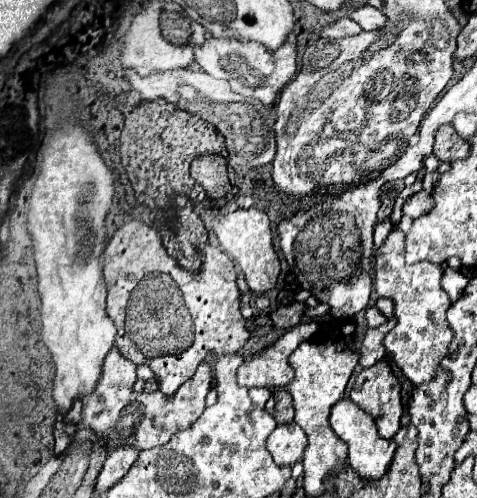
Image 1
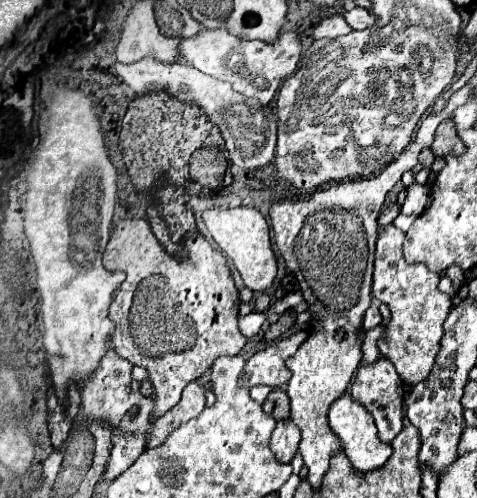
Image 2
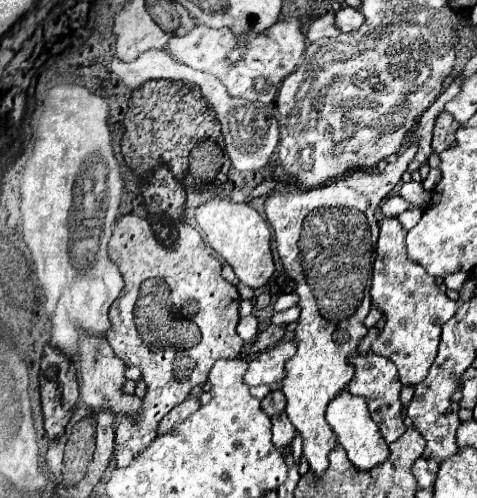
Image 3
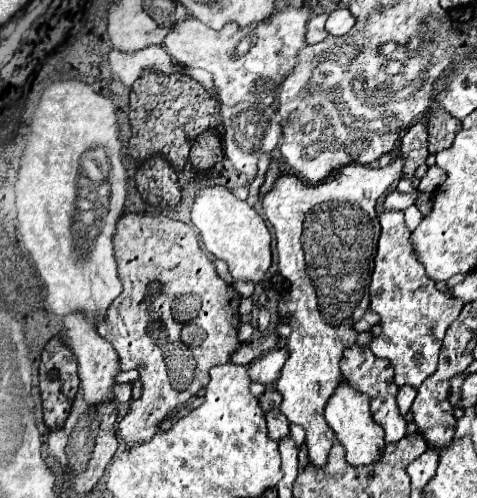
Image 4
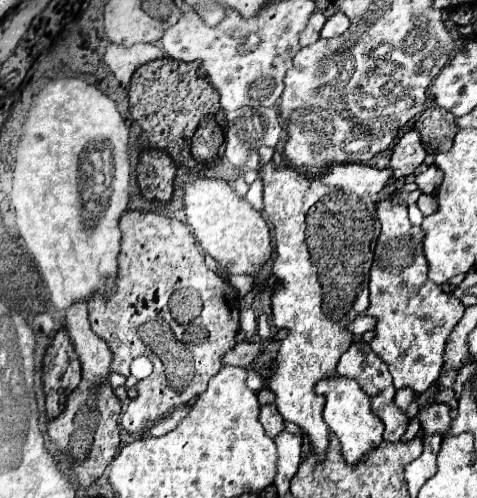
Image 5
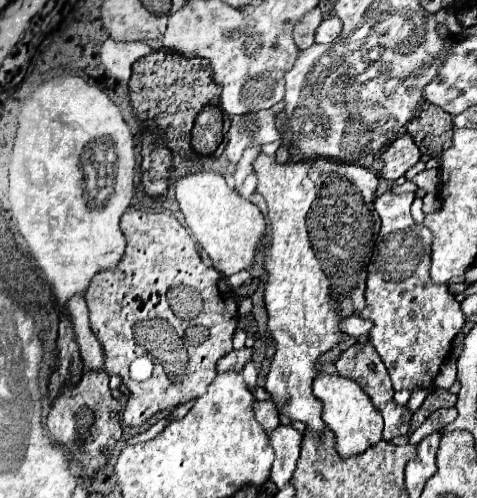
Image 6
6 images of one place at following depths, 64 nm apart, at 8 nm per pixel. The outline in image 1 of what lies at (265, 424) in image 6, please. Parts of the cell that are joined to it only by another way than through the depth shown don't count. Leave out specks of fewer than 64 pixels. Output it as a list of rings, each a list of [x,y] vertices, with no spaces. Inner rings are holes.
[[[296,422],[280,424],[268,438],[268,450],[280,466],[294,466],[304,454],[304,444],[306,436]]]

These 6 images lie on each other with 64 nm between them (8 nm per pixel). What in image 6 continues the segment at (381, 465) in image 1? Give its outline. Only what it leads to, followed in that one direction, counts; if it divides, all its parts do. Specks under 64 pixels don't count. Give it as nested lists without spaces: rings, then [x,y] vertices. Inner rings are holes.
[[[318,374],[314,378],[314,396],[322,402],[322,420],[336,436],[336,452],[344,458],[366,452],[372,444],[382,440],[382,416],[372,406],[364,390],[348,378],[338,374]]]

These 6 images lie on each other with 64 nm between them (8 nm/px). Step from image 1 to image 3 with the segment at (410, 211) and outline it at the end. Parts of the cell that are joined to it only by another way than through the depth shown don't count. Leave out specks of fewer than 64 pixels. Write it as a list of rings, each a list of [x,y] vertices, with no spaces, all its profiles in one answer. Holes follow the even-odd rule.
[[[406,182],[400,186],[400,196],[406,198],[414,208],[422,208],[430,200],[430,192],[422,188],[420,182]]]

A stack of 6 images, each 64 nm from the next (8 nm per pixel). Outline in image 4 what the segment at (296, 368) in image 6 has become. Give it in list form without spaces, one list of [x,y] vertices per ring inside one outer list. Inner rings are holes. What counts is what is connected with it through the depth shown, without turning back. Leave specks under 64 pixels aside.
[[[392,160],[386,168],[352,164],[340,168],[320,184],[306,184],[294,174],[280,174],[272,188],[264,194],[264,214],[276,232],[278,272],[290,282],[290,292],[286,292],[278,302],[278,318],[288,318],[288,324],[292,328],[292,334],[286,340],[288,360],[284,362],[280,378],[276,380],[276,390],[282,394],[280,412],[292,424],[298,424],[306,430],[308,456],[314,466],[324,466],[334,444],[334,432],[324,420],[324,406],[336,386],[344,380],[340,376],[342,354],[356,342],[358,332],[348,324],[356,324],[370,304],[368,284],[376,254],[376,242],[380,236],[376,202],[386,194],[388,186],[400,180],[400,176],[400,160]]]

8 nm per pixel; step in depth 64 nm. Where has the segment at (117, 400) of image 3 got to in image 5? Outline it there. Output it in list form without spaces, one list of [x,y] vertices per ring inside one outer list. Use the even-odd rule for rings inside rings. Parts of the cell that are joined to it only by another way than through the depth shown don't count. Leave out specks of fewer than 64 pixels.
[[[76,302],[66,310],[66,328],[82,364],[82,382],[88,386],[104,382],[104,378],[110,376],[112,352],[106,348],[108,344],[92,332],[84,302]]]

